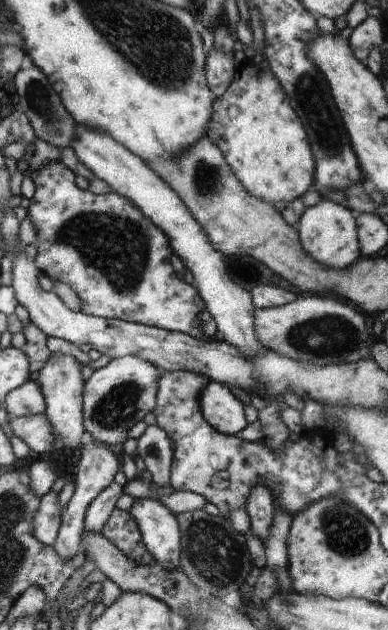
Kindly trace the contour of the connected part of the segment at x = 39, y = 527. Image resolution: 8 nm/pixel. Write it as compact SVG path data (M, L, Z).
M48 490L41 496L38 514L34 516L34 538L38 538L42 544L53 545L59 531L61 512L58 492Z

